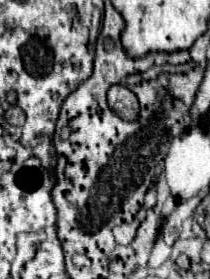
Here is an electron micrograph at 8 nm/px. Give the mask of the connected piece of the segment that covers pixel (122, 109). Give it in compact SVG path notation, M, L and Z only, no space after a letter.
M115 84L109 88L107 92L107 104L109 108L123 120L137 120L139 118L139 104L137 104L137 96L121 86L121 84Z

